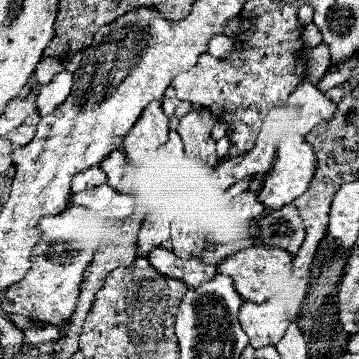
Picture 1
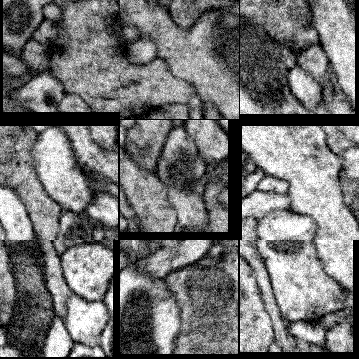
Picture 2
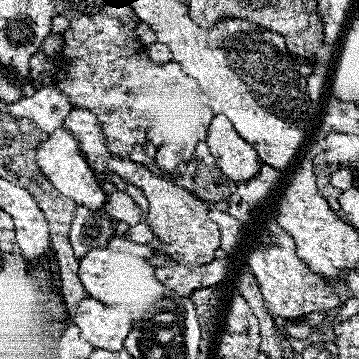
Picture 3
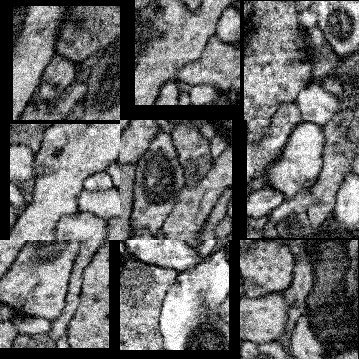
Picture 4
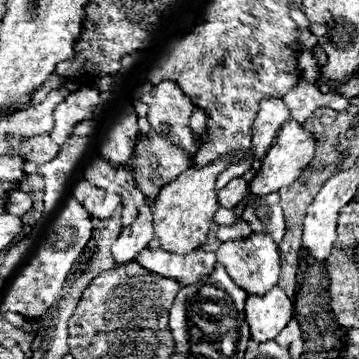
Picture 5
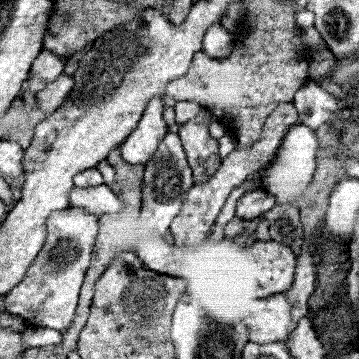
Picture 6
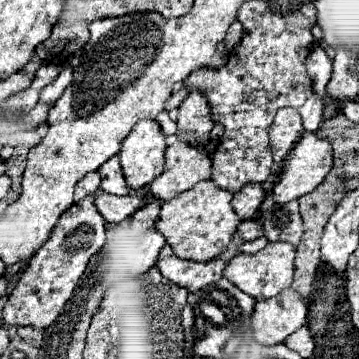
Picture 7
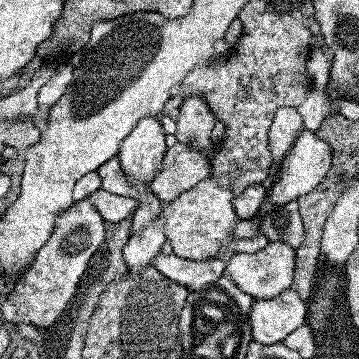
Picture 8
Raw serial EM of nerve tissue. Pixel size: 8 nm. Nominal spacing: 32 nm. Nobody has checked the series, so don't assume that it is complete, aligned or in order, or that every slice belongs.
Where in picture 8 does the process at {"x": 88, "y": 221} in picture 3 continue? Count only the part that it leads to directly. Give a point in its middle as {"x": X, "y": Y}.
{"x": 283, "y": 223}

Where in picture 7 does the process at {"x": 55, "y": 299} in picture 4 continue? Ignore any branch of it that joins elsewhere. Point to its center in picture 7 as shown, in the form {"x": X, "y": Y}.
{"x": 39, "y": 298}

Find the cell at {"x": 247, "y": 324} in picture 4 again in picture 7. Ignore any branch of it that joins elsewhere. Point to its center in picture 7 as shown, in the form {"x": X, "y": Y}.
{"x": 275, "y": 319}

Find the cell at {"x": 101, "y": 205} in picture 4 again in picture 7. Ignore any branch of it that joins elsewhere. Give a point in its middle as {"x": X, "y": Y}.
{"x": 116, "y": 209}

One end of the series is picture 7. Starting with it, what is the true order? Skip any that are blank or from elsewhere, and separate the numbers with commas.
7, 8, 5, 3, 1, 2, 6, 4

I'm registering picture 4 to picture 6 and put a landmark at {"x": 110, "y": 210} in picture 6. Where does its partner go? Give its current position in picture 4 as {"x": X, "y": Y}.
{"x": 119, "y": 214}

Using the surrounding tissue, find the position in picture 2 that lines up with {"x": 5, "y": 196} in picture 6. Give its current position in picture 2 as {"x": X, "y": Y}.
{"x": 358, "y": 201}

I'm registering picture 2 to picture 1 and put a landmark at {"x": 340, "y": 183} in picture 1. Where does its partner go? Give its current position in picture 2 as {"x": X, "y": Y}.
{"x": 11, "y": 188}

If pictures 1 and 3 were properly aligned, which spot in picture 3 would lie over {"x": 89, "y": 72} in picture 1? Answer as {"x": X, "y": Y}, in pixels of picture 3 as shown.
{"x": 288, "y": 80}

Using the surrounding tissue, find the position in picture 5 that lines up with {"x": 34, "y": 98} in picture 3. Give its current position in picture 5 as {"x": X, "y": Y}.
{"x": 319, "y": 91}

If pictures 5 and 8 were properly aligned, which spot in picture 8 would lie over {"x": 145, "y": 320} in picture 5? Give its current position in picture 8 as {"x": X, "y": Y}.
{"x": 159, "y": 327}

